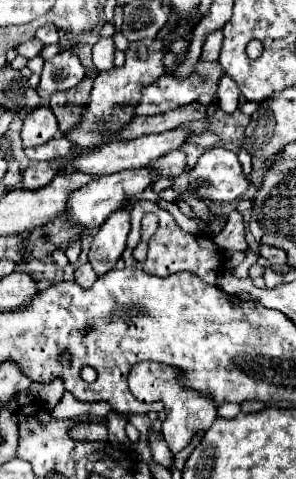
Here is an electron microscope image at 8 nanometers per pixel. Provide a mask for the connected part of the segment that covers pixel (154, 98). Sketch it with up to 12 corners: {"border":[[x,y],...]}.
{"border":[[197,62],[183,80],[165,74],[143,88],[135,112],[151,116],[201,94],[213,96],[225,70]]}

